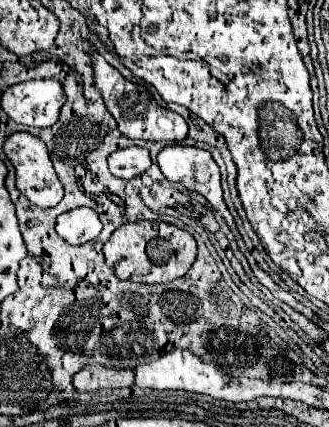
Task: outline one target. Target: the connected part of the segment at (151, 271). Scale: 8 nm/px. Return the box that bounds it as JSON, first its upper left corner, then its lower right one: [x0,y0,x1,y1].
[104,222,196,284]

